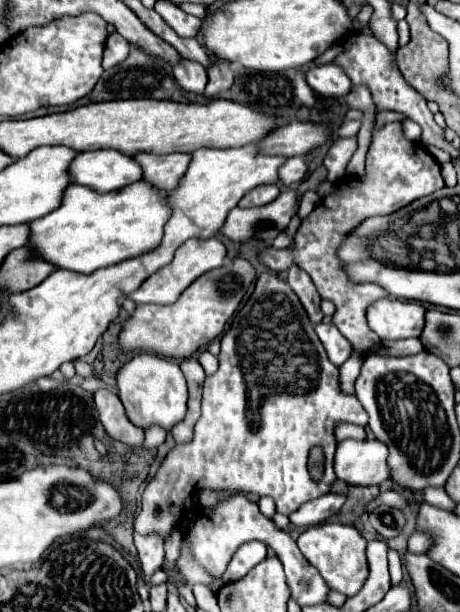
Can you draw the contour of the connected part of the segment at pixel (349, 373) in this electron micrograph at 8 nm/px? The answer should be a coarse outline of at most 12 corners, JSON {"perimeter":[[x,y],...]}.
{"perimeter":[[354,351],[340,365],[344,393],[354,393],[354,381],[360,373],[364,355]]}

